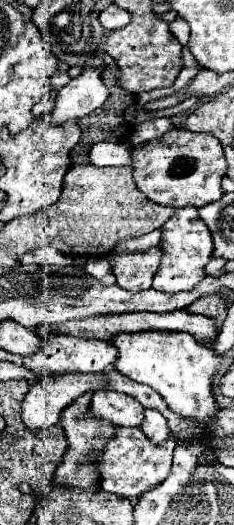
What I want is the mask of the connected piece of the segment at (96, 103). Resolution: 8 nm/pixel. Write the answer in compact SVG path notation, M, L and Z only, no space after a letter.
M84 69L66 87L58 91L56 109L50 113L54 121L80 119L104 105L108 87L102 83L98 69Z

